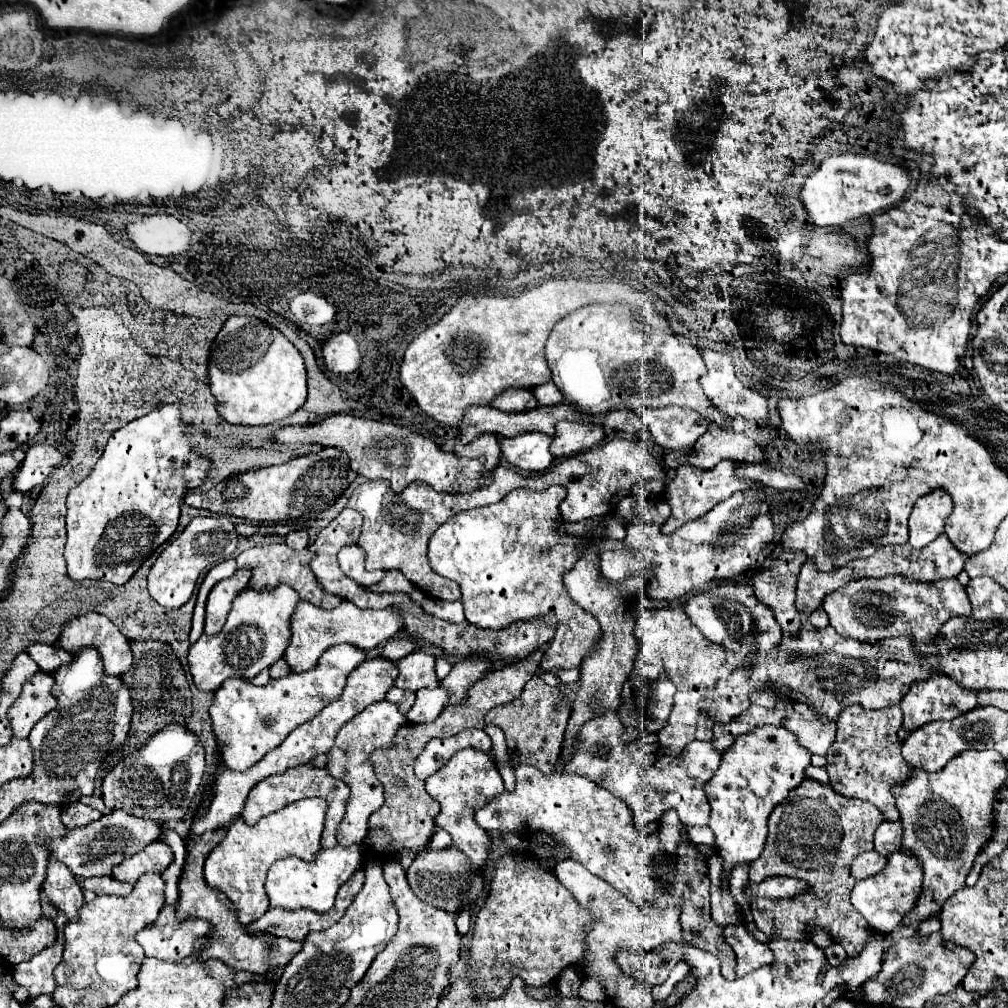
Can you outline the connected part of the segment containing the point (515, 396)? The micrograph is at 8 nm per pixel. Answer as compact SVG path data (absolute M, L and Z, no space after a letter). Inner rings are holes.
M506 390L492 402L494 408L502 412L522 412L522 410L534 410L538 406L534 394L530 390Z

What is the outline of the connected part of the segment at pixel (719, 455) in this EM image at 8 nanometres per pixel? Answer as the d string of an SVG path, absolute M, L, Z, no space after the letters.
M710 426L708 432L696 442L696 466L712 468L720 460L736 460L748 462L752 444L756 444L746 434L720 430L718 426Z

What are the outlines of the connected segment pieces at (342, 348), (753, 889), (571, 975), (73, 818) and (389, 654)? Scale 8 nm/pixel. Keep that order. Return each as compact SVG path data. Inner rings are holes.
M346 332L336 334L328 342L324 342L322 354L324 354L326 366L336 374L352 374L362 364L360 348L356 340Z
M774 876L766 878L760 884L750 884L746 886L744 894L748 902L754 902L758 898L796 898L800 894L806 894L810 890L808 882L798 880L798 878L786 878L786 876Z
M568 966L558 976L558 992L562 996L578 996L580 980L576 978L576 972L580 972L576 966Z
M72 802L62 810L62 822L66 826L86 826L88 822L100 820L102 812L82 804L82 802Z
M396 638L396 640L390 640L386 646L384 646L384 650L382 650L382 658L386 658L386 660L390 660L390 662L396 662L396 660L400 660L404 654L410 654L414 650L414 644L412 644L412 640L408 640L408 638Z

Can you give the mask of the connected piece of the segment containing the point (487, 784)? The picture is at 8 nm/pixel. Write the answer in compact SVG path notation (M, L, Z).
M464 748L426 780L426 790L440 802L440 814L434 820L436 826L452 836L452 846L468 856L470 868L476 872L486 862L490 834L476 824L474 808L484 806L484 802L490 802L496 794L500 794L500 790L504 790L504 782L496 764L490 760L488 754L474 748Z

